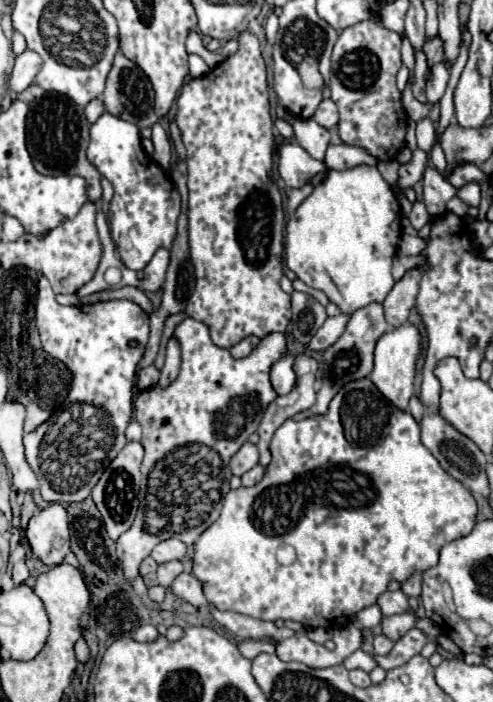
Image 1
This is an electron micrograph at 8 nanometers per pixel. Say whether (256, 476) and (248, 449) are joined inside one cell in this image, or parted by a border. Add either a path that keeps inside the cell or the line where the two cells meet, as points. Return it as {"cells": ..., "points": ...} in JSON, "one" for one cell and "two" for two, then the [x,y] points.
{"cells":"two","points":[[239,479],[246,472],[248,472],[248,470],[251,470],[252,468],[254,468],[254,466],[257,466],[259,463]]}

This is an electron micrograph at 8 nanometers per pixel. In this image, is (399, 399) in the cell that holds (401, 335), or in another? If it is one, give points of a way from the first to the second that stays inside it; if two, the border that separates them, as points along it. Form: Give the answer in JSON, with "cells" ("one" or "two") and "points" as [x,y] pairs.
{"cells":"one","points":[[390,389]]}

